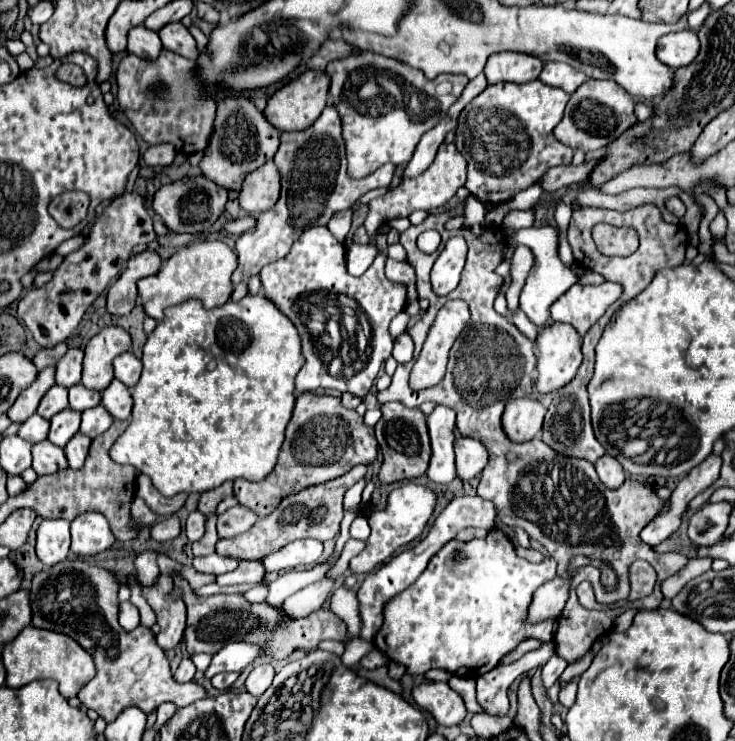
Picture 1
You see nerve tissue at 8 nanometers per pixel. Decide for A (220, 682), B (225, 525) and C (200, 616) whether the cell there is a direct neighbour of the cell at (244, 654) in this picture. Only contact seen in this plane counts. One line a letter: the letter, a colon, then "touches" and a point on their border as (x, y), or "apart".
A: touches (224, 671)
B: apart
C: touches (246, 642)

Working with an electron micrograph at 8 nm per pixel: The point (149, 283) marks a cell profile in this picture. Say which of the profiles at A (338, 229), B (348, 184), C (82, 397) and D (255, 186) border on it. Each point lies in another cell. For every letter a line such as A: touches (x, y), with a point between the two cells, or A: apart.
A: apart
B: touches (235, 268)
C: apart
D: apart

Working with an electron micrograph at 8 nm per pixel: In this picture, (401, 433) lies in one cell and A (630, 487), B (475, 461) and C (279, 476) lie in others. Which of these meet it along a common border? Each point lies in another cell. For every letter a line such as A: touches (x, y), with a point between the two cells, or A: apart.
A: touches (401, 403)
B: apart
C: touches (376, 438)

